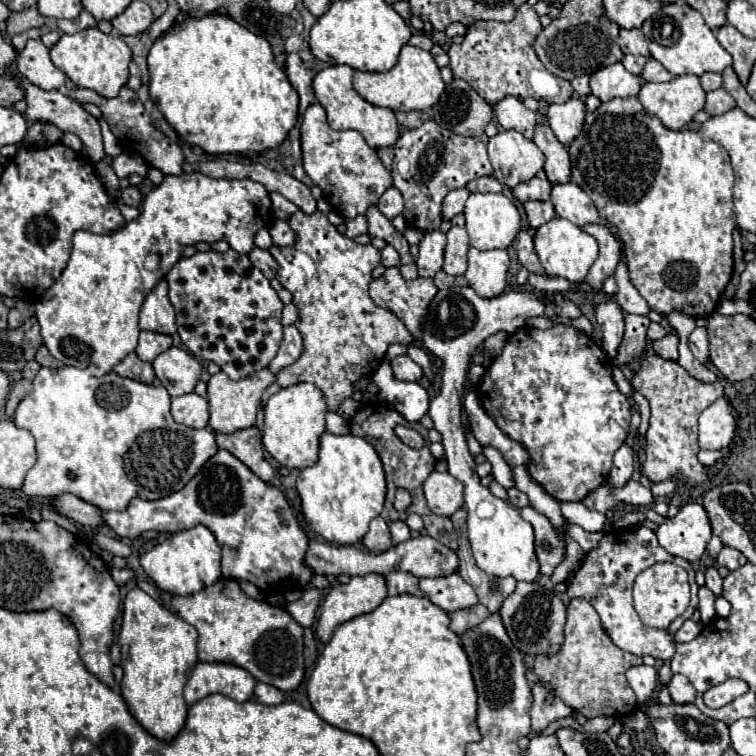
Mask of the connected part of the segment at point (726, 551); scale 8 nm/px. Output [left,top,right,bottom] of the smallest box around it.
[717,547,747,571]

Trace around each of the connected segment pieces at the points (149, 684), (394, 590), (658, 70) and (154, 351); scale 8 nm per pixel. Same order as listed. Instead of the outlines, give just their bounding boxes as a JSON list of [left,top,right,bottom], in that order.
[[119,589,197,741],[385,571,423,597],[641,59,673,81],[135,331,171,361]]

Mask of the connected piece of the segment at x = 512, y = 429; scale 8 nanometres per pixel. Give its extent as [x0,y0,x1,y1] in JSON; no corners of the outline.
[477,325,631,501]

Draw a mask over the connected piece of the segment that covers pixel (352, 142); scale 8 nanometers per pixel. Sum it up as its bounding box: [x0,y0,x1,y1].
[301,103,393,219]

